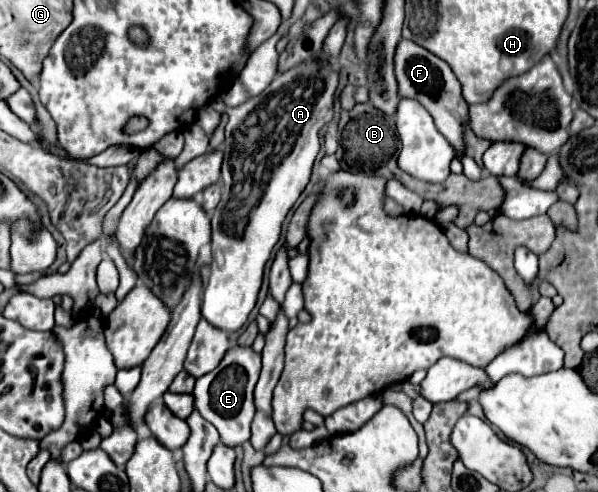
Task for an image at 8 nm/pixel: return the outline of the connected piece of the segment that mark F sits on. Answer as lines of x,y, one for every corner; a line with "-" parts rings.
401,40
397,44
397,54
395,54
395,74
397,74
397,84
399,84
399,94
401,98
413,98
425,106
425,110
433,116
437,130
451,142
455,148
455,158
451,161
450,170
455,174
463,172
461,158
465,156
465,126
471,124
469,116
469,104
465,102
461,94
461,82
457,82
457,76
453,74
451,66
425,50
423,46
417,46
413,40

